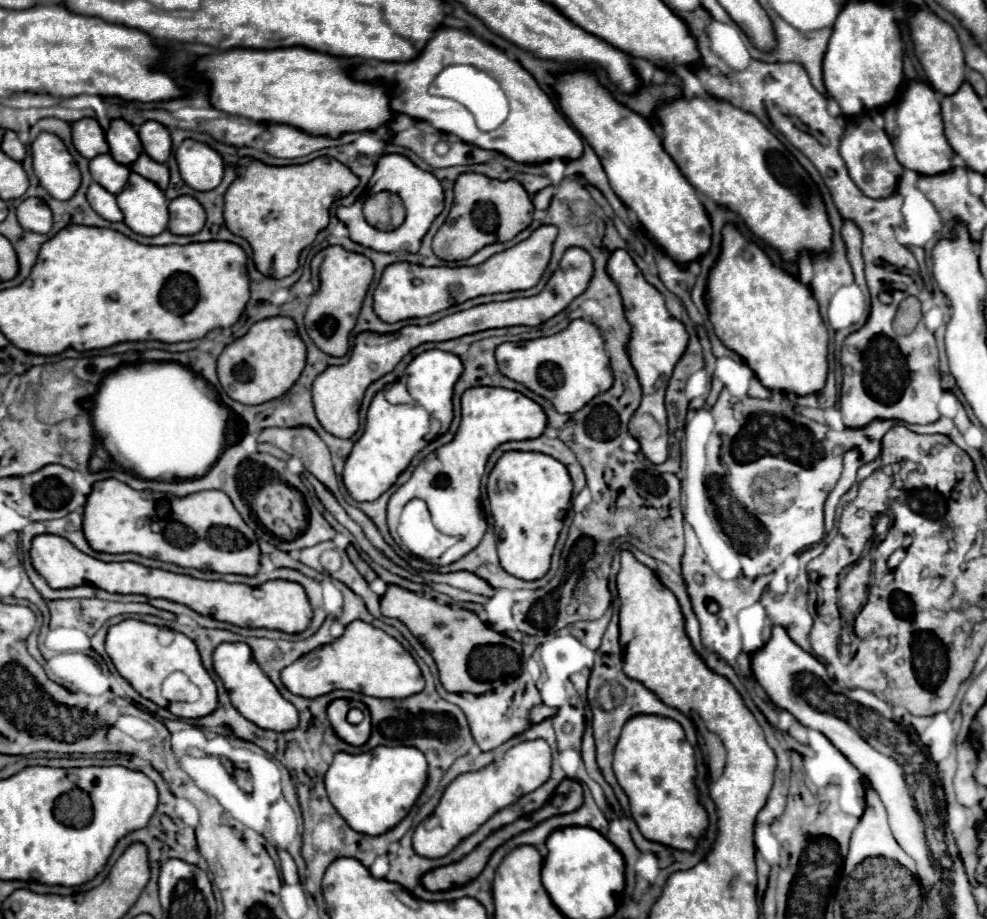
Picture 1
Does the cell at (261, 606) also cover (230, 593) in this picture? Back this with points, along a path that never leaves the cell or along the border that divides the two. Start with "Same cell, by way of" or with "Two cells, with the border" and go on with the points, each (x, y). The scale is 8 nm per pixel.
Same cell, by way of (243, 606)

